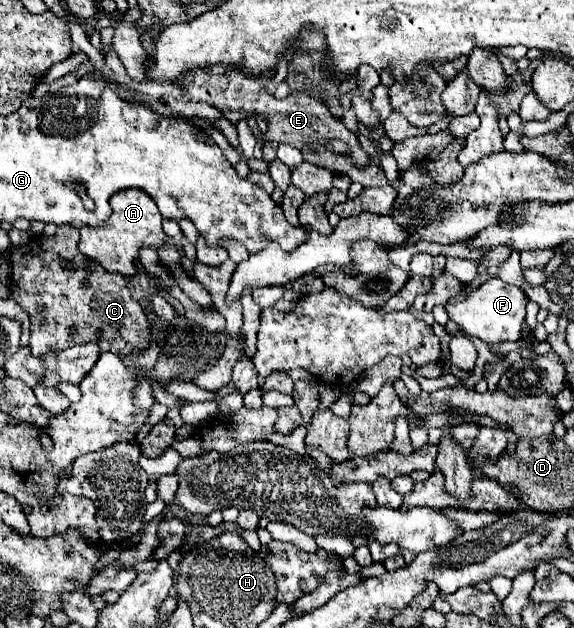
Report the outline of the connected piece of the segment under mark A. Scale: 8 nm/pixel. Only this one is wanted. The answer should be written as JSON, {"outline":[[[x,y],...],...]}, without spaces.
{"outline":[[[122,189],[112,195],[110,205],[112,205],[112,215],[104,225],[80,227],[78,249],[82,255],[100,263],[108,271],[120,273],[124,277],[134,277],[136,275],[134,253],[138,253],[140,245],[150,245],[158,249],[166,237],[162,231],[162,215],[158,211],[158,205],[142,189]]]}

